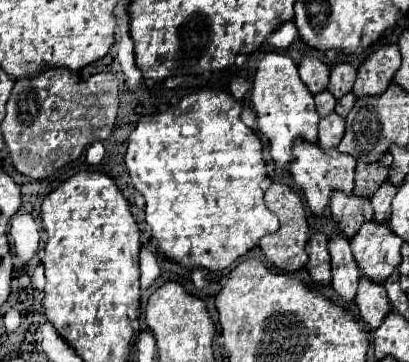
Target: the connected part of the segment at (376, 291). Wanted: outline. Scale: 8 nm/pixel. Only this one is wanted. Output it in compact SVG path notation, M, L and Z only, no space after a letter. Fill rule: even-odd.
M364 275L360 277L360 283L358 283L356 305L360 309L360 317L370 325L370 329L376 329L386 317L386 313L392 309L388 295L384 293L384 285Z

